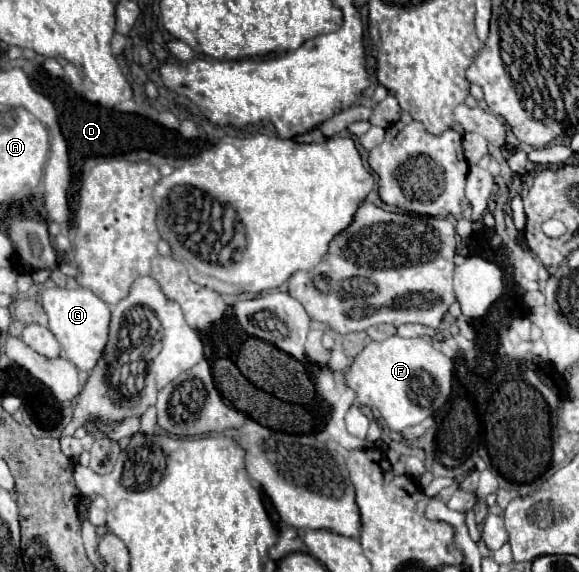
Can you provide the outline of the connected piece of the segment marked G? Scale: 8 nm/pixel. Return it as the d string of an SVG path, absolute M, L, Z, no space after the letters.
M46 287L42 291L42 307L48 315L48 329L62 347L62 355L80 371L90 373L102 357L110 333L110 307L84 287Z

